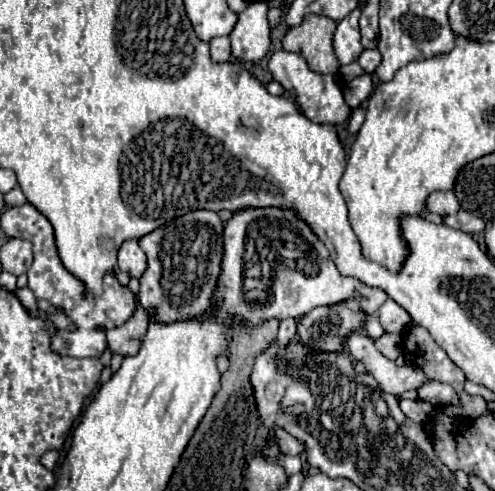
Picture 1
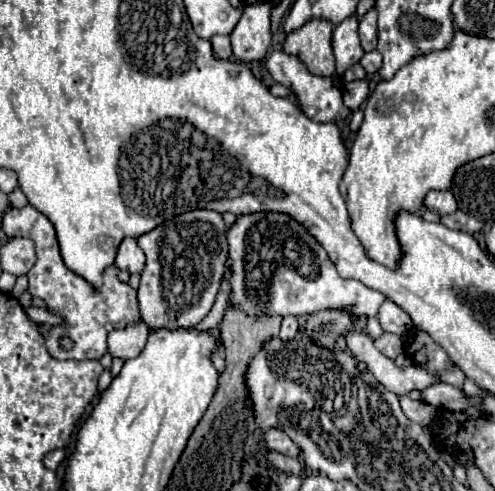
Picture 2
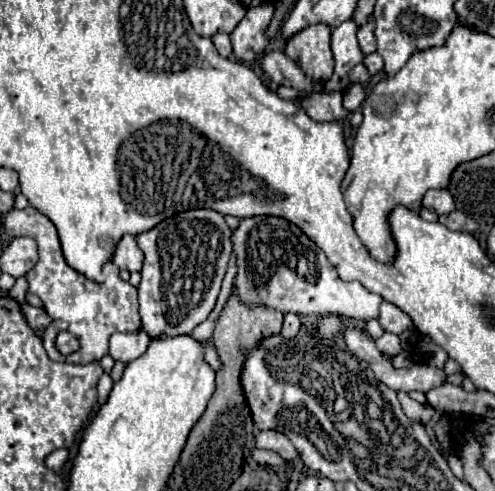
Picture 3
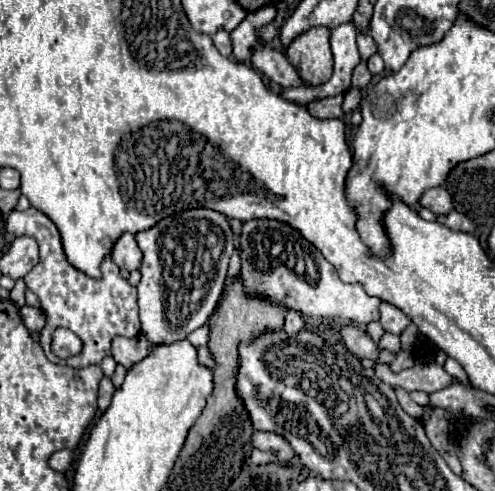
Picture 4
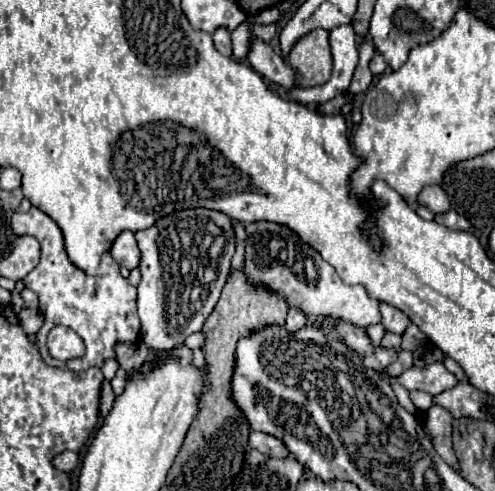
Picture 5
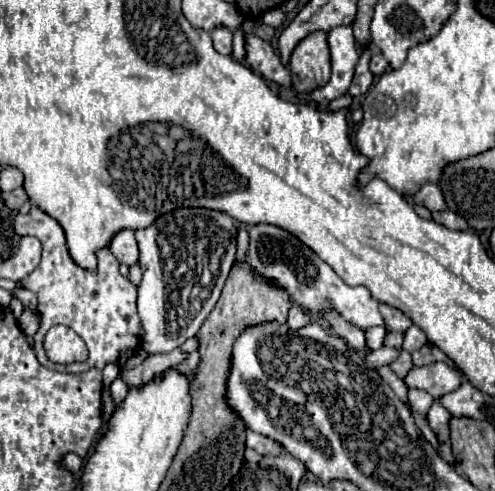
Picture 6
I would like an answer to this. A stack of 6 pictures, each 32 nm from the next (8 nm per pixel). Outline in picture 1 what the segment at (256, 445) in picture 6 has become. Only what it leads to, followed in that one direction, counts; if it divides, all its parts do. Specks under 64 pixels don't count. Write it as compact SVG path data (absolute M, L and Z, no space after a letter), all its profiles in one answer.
M274 428L272 434L278 438L278 444L280 444L280 452L282 454L288 454L288 456L296 456L296 454L302 454L304 452L304 442L294 438L292 434L288 434L284 428Z

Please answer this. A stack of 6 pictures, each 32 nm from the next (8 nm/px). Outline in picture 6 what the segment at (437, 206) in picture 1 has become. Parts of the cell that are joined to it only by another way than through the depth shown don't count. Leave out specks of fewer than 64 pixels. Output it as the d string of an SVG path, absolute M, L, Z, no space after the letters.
M424 184L418 190L418 194L414 196L414 202L426 206L430 212L440 212L440 210L446 210L448 208L446 206L446 200L444 200L444 194L438 188L438 184Z

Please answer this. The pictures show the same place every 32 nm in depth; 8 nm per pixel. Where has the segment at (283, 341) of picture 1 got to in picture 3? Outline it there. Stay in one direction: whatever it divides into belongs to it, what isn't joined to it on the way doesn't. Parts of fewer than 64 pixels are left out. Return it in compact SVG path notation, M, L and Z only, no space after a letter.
M286 314L284 324L282 324L282 338L294 338L300 330L300 318L296 314Z

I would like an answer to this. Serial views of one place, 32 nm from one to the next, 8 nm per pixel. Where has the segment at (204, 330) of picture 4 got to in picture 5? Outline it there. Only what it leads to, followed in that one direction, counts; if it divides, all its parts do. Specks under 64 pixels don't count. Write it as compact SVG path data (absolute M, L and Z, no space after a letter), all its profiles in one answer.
M201 330L198 332L194 332L192 336L188 336L186 338L186 344L194 350L194 362L196 362L196 366L200 366L200 348L202 349L202 345L204 344L204 334Z

